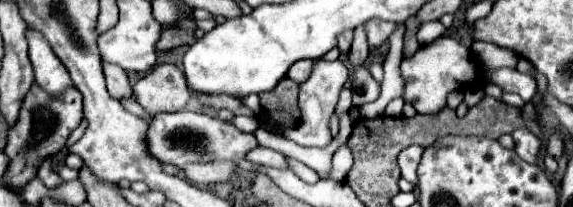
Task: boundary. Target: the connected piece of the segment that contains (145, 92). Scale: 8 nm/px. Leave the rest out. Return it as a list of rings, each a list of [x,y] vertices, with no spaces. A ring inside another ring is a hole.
[[[176,65],[154,67],[134,85],[134,97],[150,115],[182,111],[190,101],[184,73]]]

